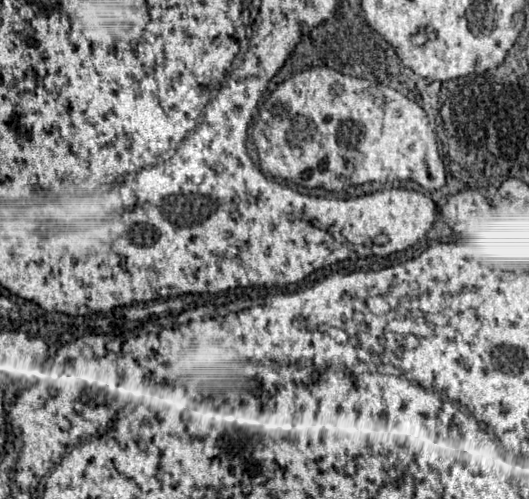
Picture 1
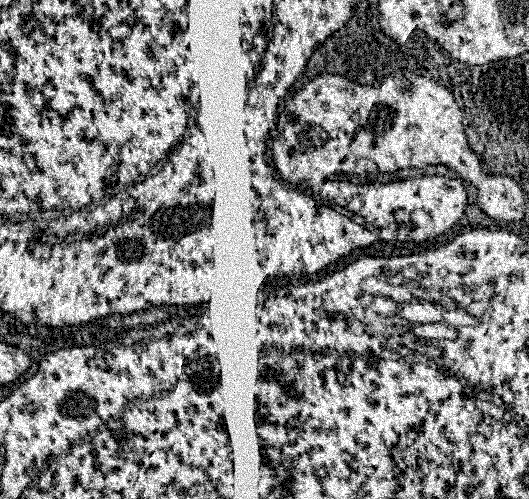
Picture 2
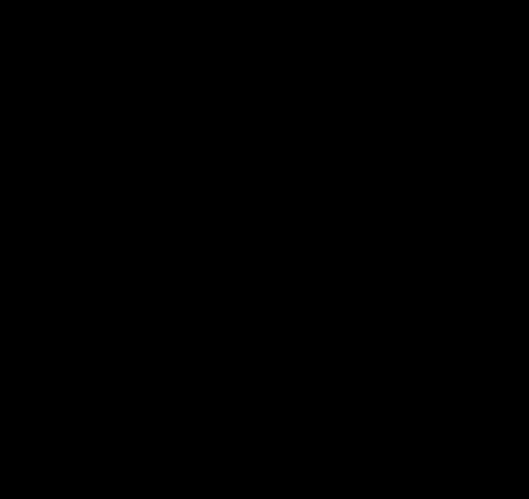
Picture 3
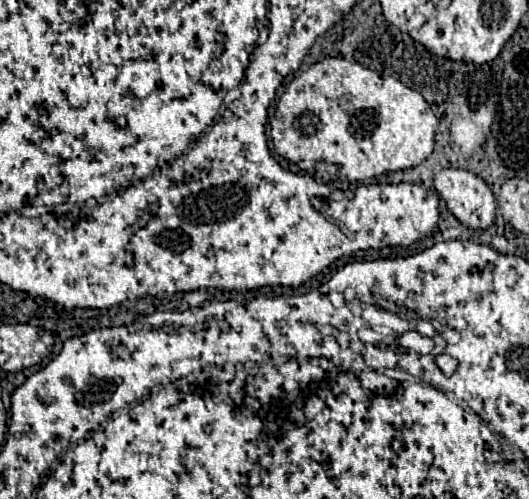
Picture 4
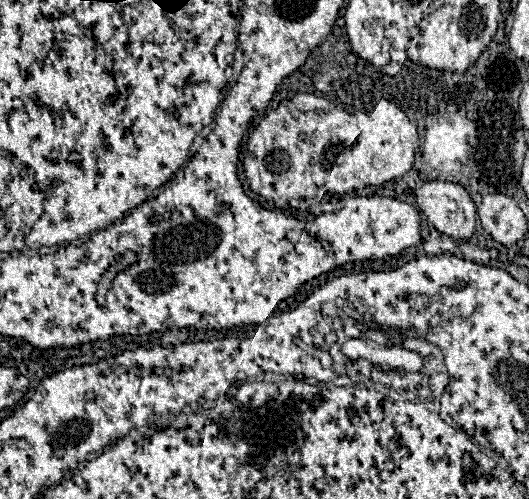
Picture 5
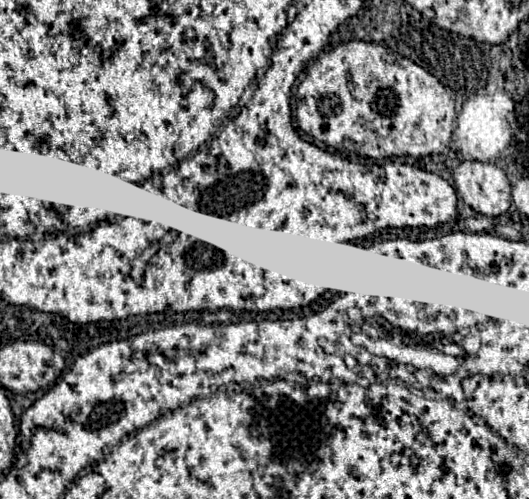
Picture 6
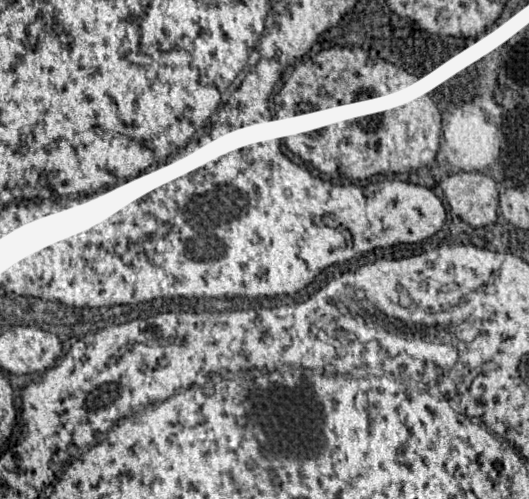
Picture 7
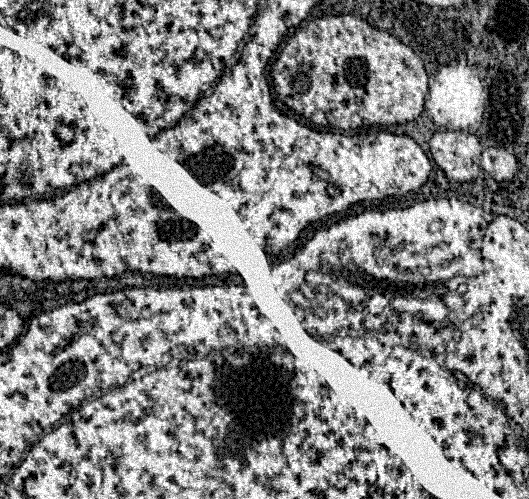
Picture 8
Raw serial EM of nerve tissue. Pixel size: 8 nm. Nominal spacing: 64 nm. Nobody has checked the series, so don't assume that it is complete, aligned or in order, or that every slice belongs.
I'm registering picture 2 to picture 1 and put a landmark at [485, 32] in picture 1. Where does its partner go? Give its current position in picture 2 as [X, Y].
[516, 21]

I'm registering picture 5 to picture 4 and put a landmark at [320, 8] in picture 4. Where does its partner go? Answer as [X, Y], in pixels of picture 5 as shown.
[287, 46]

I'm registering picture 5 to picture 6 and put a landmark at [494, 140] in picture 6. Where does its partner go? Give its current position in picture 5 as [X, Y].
[457, 158]

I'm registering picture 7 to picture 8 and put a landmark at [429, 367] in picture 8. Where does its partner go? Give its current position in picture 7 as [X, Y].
[443, 411]

